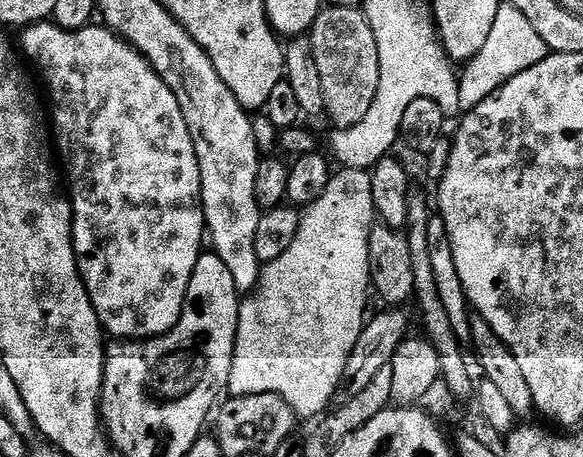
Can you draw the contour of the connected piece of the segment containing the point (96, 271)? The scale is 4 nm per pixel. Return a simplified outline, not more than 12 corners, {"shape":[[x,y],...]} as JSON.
{"shape":[[107,26],[19,32],[113,340],[165,335],[206,243],[178,97]]}

